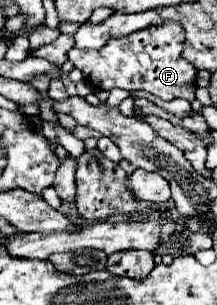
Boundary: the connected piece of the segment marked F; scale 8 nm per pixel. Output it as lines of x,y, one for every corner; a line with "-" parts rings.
163,22
157,26
149,26
145,30
133,32
123,38
109,40
101,50
81,50
71,48
67,58
73,62
77,70
83,72
85,80
101,90
143,90
161,100
195,98
195,74
197,70
181,56
185,42
185,28
179,22

